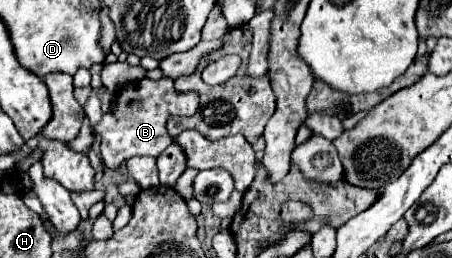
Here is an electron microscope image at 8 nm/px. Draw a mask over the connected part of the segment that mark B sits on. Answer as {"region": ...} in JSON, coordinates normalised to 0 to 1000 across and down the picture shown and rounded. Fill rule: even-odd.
{"region":[[[314,310],[288,326],[261,357],[261,419],[248,442],[230,442],[226,473],[212,488],[208,519],[226,543],[226,620],[230,643],[257,659],[292,605],[350,605],[376,558],[381,535],[367,504],[367,465],[385,442],[425,450],[438,419],[438,364],[412,357],[389,364],[381,310]]]}

